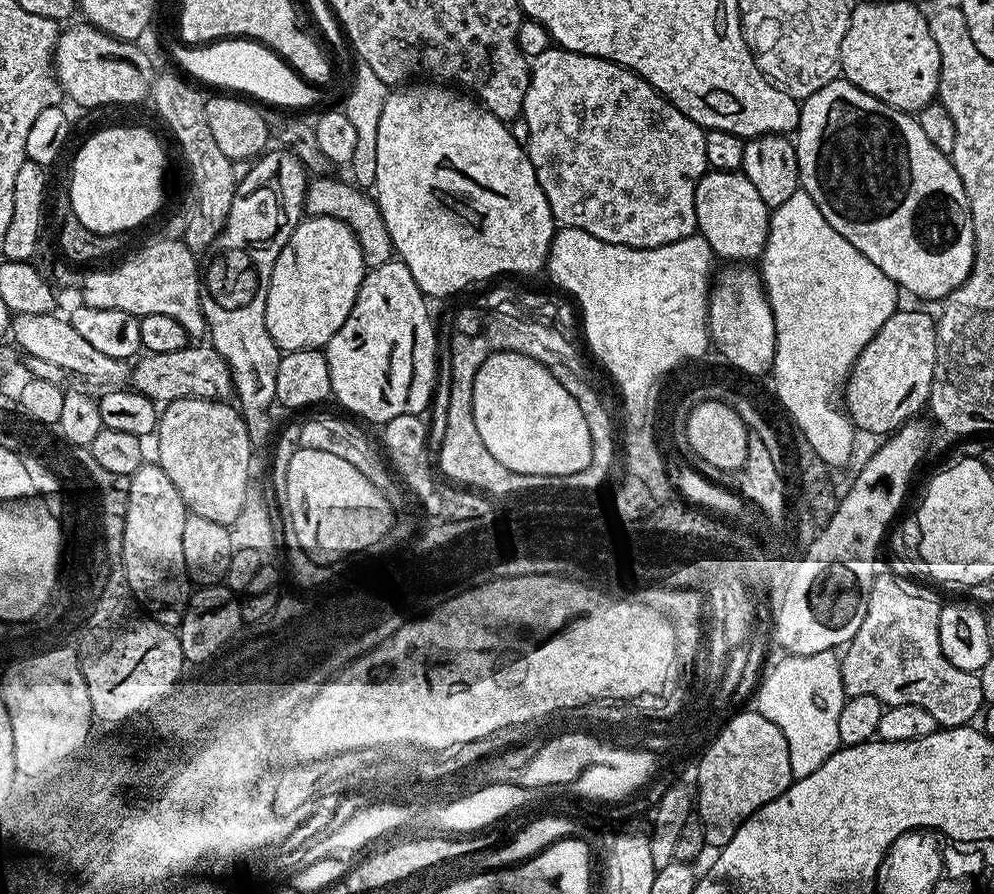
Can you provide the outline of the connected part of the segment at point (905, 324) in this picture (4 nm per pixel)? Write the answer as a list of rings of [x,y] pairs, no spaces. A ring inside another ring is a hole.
[[[897,310],[890,318],[886,318],[886,322],[882,322],[878,334],[874,334],[874,338],[866,342],[862,354],[858,354],[852,373],[848,375],[848,383],[842,389],[842,404],[848,419],[861,433],[873,432],[879,438],[887,437],[913,419],[919,413],[916,412],[919,408],[923,409],[927,405],[936,365],[936,334],[930,330],[933,324],[934,316],[928,312]]]

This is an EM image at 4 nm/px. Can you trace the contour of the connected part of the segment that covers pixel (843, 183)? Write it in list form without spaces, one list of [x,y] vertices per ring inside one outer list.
[[[841,78],[822,86],[822,90],[810,94],[801,103],[800,121],[794,133],[794,143],[802,191],[810,194],[810,198],[814,198],[818,210],[822,210],[822,218],[826,218],[826,222],[830,222],[830,226],[834,226],[834,230],[838,230],[838,234],[842,234],[842,238],[846,238],[846,242],[850,242],[850,246],[854,246],[863,256],[870,258],[870,262],[874,262],[874,266],[878,266],[878,270],[882,270],[882,274],[886,274],[896,283],[897,289],[904,291],[905,288],[906,291],[913,292],[914,295],[921,296],[924,300],[940,302],[955,288],[962,286],[962,282],[966,282],[976,257],[974,226],[966,190],[962,190],[962,178],[958,178],[958,170],[954,170],[951,159],[942,150],[938,150],[938,146],[934,146],[934,142],[930,142],[930,138],[926,138],[926,130],[922,130],[919,119],[915,115],[890,106],[886,102],[866,94],[849,80]]]

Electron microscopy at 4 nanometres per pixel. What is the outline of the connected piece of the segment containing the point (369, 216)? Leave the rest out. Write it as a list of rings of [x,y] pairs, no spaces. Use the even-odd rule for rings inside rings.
[[[329,174],[313,179],[304,193],[304,211],[308,216],[329,216],[338,218],[350,226],[350,230],[358,238],[360,249],[364,255],[365,265],[369,269],[393,259],[394,249],[392,239],[386,230],[386,222],[380,213],[375,199],[365,189],[356,187],[347,179],[335,180],[335,175]]]

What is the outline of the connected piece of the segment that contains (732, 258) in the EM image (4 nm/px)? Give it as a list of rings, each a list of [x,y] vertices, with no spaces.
[[[743,171],[705,172],[694,190],[694,210],[699,235],[706,238],[706,242],[719,259],[721,256],[724,262],[752,262],[755,256],[756,259],[763,257],[764,248],[768,244],[770,209],[766,206],[766,202],[762,202],[758,190],[754,190],[750,178],[746,178]]]

